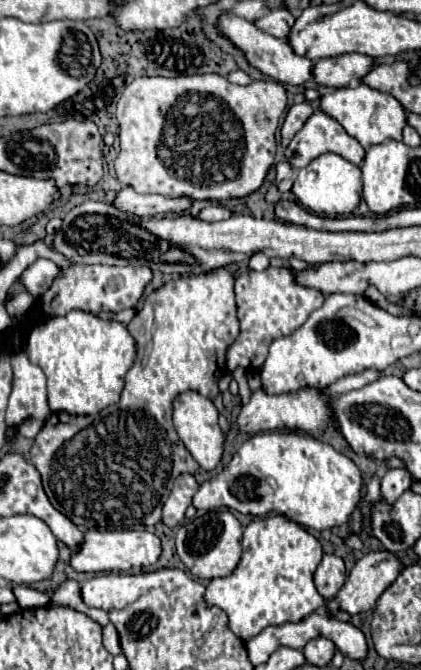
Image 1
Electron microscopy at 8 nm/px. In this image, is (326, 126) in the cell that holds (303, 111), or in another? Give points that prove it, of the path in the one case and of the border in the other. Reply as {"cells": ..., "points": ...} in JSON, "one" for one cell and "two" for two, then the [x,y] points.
{"cells":"two","points":[[285,148],[287,148],[295,134],[303,128],[305,122],[316,110]]}

